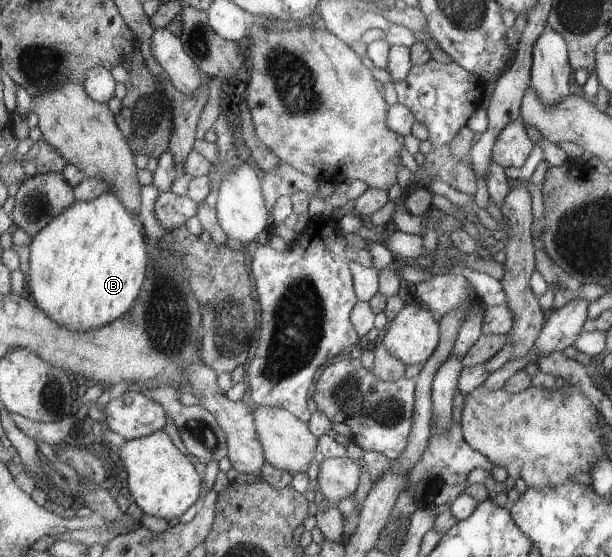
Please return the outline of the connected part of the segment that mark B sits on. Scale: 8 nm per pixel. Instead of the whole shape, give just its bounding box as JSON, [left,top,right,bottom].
[26,191,150,332]

